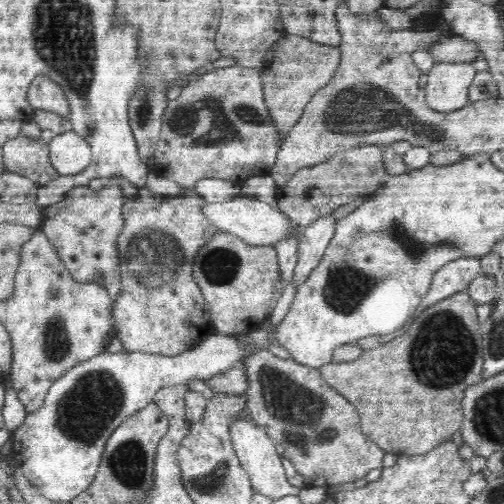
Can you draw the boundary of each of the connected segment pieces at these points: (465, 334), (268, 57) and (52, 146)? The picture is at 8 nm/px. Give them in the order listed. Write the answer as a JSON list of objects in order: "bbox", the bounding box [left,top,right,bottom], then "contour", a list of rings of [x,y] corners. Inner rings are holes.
[{"bbox":[317,289,483,456],"contour":[[[467,289],[460,290],[423,310],[404,335],[379,347],[366,349],[356,360],[332,362],[317,368],[325,381],[355,406],[363,434],[382,450],[397,456],[418,456],[450,440],[461,428],[461,402],[466,389],[483,379],[483,332],[476,306]]]},{"bbox":[259,34,341,136],"contour":[[[285,34],[272,45],[272,49],[265,54],[259,71],[264,103],[280,136],[286,136],[296,125],[308,102],[336,75],[340,62],[341,51],[338,47],[320,44],[298,35]]]},{"bbox":[49,131,92,176],"contour":[[[74,131],[56,135],[49,142],[49,159],[57,176],[80,174],[92,162],[90,145]]]}]

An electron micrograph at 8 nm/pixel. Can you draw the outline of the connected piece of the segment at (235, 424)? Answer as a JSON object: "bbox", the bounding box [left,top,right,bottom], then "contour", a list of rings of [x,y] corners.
{"bbox":[230,416,300,500],"contour":[[[248,416],[246,418],[232,418],[230,440],[241,465],[249,474],[255,492],[272,500],[278,500],[278,498],[284,498],[284,496],[298,495],[300,488],[288,483],[284,467],[282,467],[282,456],[276,453],[275,443],[252,418]]]}

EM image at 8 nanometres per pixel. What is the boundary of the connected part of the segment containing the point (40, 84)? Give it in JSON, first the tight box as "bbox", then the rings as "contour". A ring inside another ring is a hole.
{"bbox":[27,76,70,118],"contour":[[[36,76],[27,92],[27,101],[34,110],[47,111],[64,118],[70,115],[68,99],[63,89],[46,76]]]}

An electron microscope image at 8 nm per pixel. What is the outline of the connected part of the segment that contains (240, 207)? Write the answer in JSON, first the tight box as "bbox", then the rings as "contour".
{"bbox":[202,196,296,246],"contour":[[[238,196],[226,202],[217,204],[206,203],[202,211],[210,224],[218,227],[220,230],[238,236],[248,244],[256,246],[273,246],[276,242],[288,238],[294,230],[296,223],[290,219],[287,214],[278,207],[272,207],[258,198],[248,196]]]}

